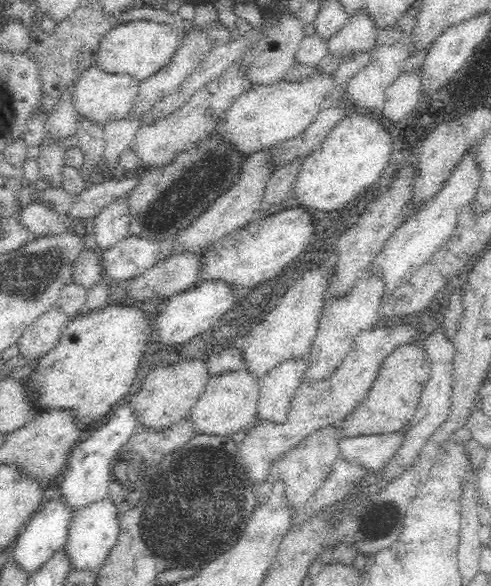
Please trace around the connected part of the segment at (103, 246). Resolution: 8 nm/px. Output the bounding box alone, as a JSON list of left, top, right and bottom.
[88,199,127,252]

